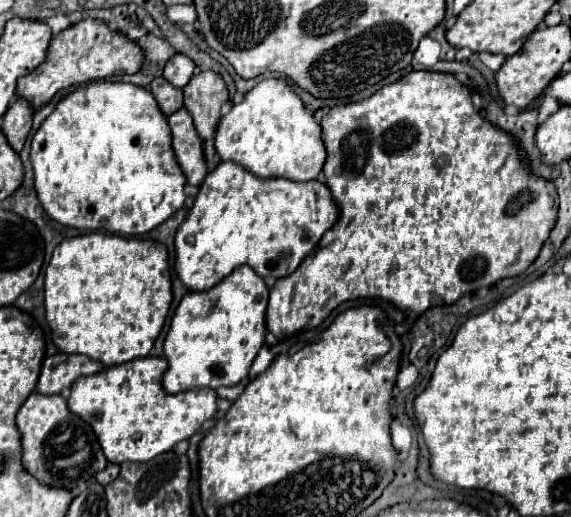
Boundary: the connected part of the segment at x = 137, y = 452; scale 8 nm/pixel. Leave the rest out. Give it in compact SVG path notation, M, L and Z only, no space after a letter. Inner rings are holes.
M145 356L79 378L71 386L69 410L93 426L109 462L149 462L157 454L173 450L175 444L193 436L205 420L215 416L217 392L213 388L197 388L181 394L167 394L163 390L161 380L167 366L167 360L161 356Z

